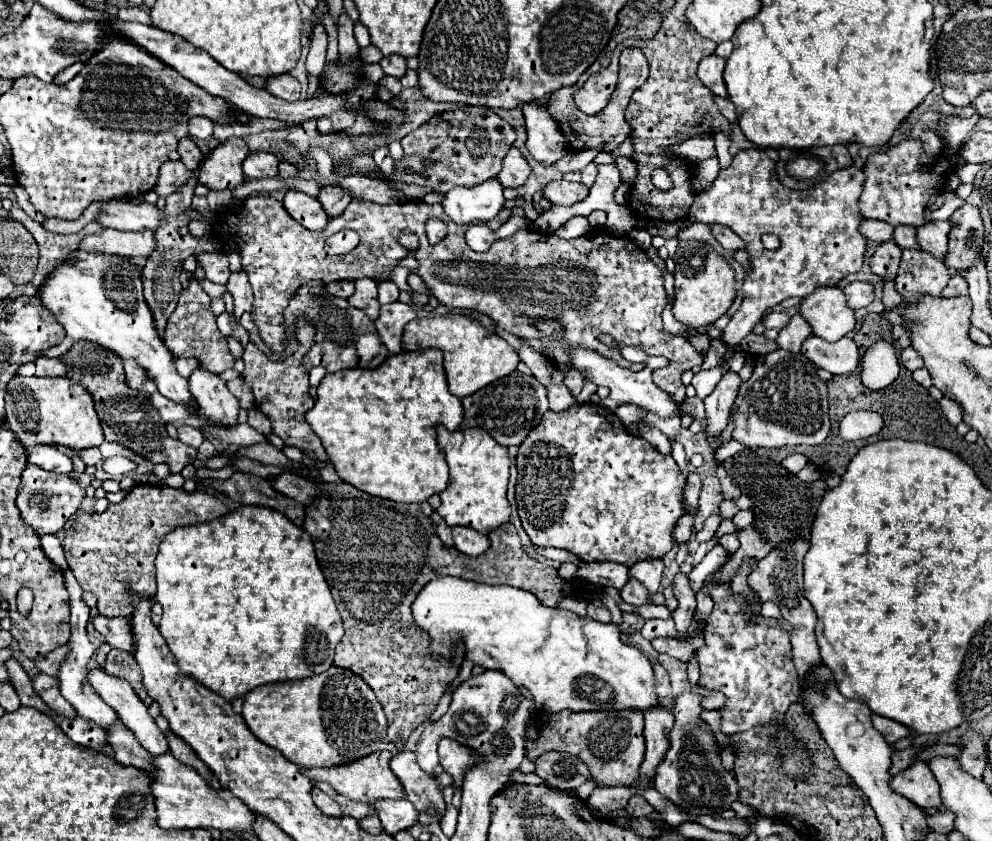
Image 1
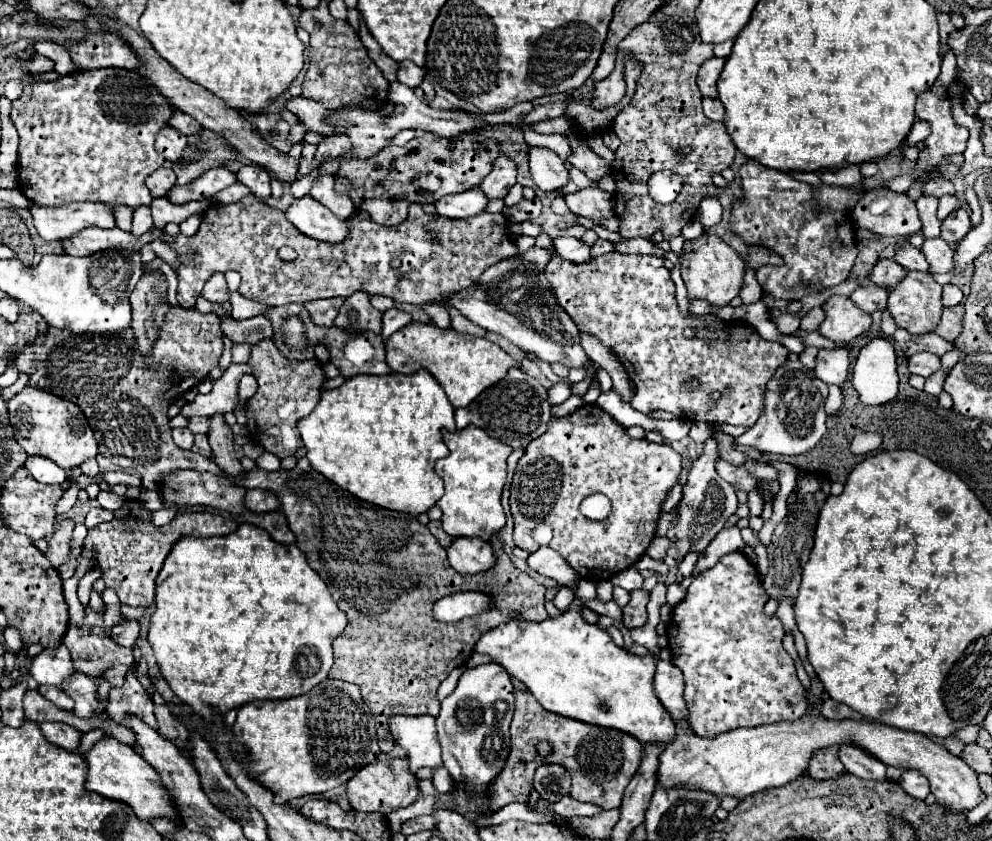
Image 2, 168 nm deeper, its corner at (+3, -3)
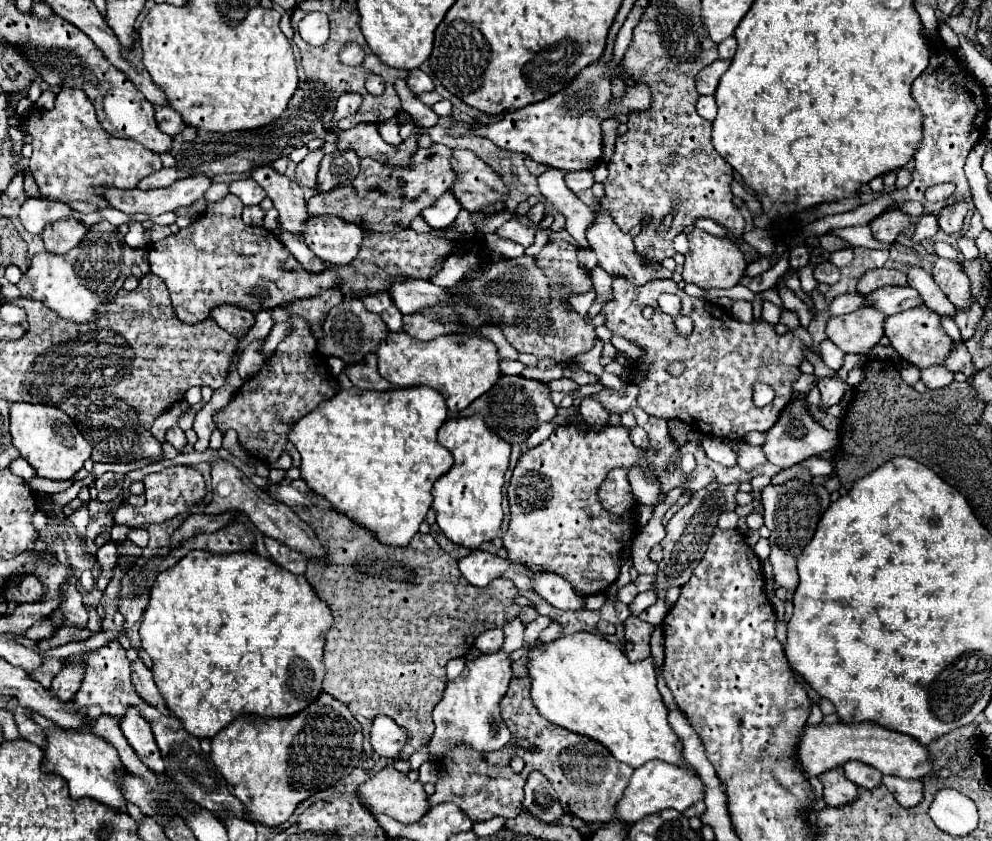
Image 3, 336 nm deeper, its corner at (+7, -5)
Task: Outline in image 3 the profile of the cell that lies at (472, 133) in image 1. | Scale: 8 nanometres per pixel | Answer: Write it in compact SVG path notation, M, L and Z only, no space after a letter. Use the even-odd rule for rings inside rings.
M432 143L426 149L420 147L410 159L410 167L402 169L382 165L382 161L374 161L372 157L362 157L358 177L354 177L350 185L334 187L330 193L316 193L308 201L308 213L336 215L344 221L356 223L362 231L402 231L414 217L422 213L422 209L434 205L438 197L452 189L456 173L450 165L450 157L452 149L440 143Z

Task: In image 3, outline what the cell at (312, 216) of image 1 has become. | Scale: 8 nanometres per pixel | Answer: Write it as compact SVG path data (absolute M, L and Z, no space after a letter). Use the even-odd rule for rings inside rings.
M308 217L306 219L306 229L302 231L304 243L326 265L346 265L346 263L350 263L360 251L362 233L364 231L358 229L358 225L350 225L348 221L342 221L340 217Z

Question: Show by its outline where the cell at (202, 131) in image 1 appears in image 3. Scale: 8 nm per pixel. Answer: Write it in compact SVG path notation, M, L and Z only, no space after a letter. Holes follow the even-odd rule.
M156 107L156 121L158 127L172 137L176 137L186 129L186 125L182 125L182 117L178 117L178 111L170 107Z

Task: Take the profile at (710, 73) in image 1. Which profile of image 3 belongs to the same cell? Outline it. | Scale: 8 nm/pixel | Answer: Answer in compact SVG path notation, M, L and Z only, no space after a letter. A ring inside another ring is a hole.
M718 59L718 61L714 61L712 65L708 65L708 67L704 67L698 75L696 75L696 89L698 89L698 93L700 95L714 95L714 91L716 91L716 87L718 87L718 81L720 81L720 77L726 73L726 69L730 67L730 59L726 59L726 61L722 61L722 59Z

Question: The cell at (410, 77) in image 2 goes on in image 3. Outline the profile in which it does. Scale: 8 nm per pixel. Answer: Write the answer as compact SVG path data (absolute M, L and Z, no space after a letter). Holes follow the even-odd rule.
M420 69L408 71L406 83L408 83L410 91L414 91L414 93L424 93L424 91L432 91L432 89L434 89L432 79L430 79L424 71L420 71Z

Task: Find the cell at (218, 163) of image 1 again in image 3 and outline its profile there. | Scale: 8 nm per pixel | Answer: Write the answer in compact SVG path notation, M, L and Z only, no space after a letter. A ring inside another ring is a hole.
M194 175L186 179L174 181L170 187L154 189L154 191L120 191L120 189L104 189L102 193L110 201L110 207L124 211L124 213L146 213L146 215L162 215L168 211L174 211L178 207L190 207L194 205L208 187L212 185L212 179L206 175Z

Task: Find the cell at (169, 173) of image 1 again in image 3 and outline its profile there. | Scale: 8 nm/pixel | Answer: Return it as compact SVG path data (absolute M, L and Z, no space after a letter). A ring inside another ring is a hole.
M170 167L170 169L160 169L160 171L154 171L152 175L144 177L144 179L138 183L138 189L148 191L148 189L158 189L158 187L168 187L168 185L172 185L176 179L178 179L178 173L176 173L174 167Z

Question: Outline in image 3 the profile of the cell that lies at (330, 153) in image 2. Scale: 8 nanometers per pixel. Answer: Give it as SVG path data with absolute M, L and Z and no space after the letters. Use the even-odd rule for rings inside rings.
M336 149L330 155L324 155L318 171L318 189L330 191L336 185L350 183L358 175L358 155L352 149Z

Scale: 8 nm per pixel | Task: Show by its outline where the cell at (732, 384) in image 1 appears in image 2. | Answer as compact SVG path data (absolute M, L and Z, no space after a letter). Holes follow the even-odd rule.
M710 437L702 445L702 455L692 463L688 483L684 485L684 493L680 499L678 517L674 521L676 549L680 551L682 557L688 555L690 551L696 551L700 555L712 543L712 539L718 535L718 531L726 525L728 517L734 515L738 509L738 499L736 499L734 487L728 481L724 481L714 469L716 459L718 459L718 445Z

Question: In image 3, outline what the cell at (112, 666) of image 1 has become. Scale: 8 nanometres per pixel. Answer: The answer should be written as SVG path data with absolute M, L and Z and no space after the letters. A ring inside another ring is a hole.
M130 707L130 709L126 709L126 717L120 717L116 721L118 721L124 737L132 745L132 749L142 759L142 763L158 775L164 773L164 761L156 749L158 745L154 745L154 733L150 729L150 723L140 715L140 711Z

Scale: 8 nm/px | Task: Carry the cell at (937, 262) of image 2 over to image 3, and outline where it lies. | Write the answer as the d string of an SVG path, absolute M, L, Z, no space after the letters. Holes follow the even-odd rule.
M936 257L932 277L934 277L936 285L944 291L944 295L956 307L966 307L970 303L970 281L964 275L960 263L956 263L952 259Z

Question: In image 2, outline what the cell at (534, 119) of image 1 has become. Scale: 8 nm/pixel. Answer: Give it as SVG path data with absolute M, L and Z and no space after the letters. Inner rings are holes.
M532 147L530 153L530 173L538 189L550 193L560 191L570 181L568 165L550 149Z

